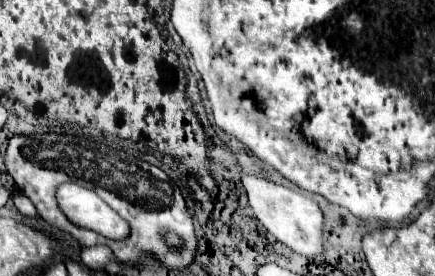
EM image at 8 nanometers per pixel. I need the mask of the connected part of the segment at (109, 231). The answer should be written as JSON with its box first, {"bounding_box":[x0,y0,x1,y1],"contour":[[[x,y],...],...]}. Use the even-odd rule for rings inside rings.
{"bounding_box":[57,184,129,238],"contour":[[[63,184],[57,190],[57,202],[71,222],[91,228],[107,238],[125,238],[129,226],[121,220],[93,190],[79,184]]]}

